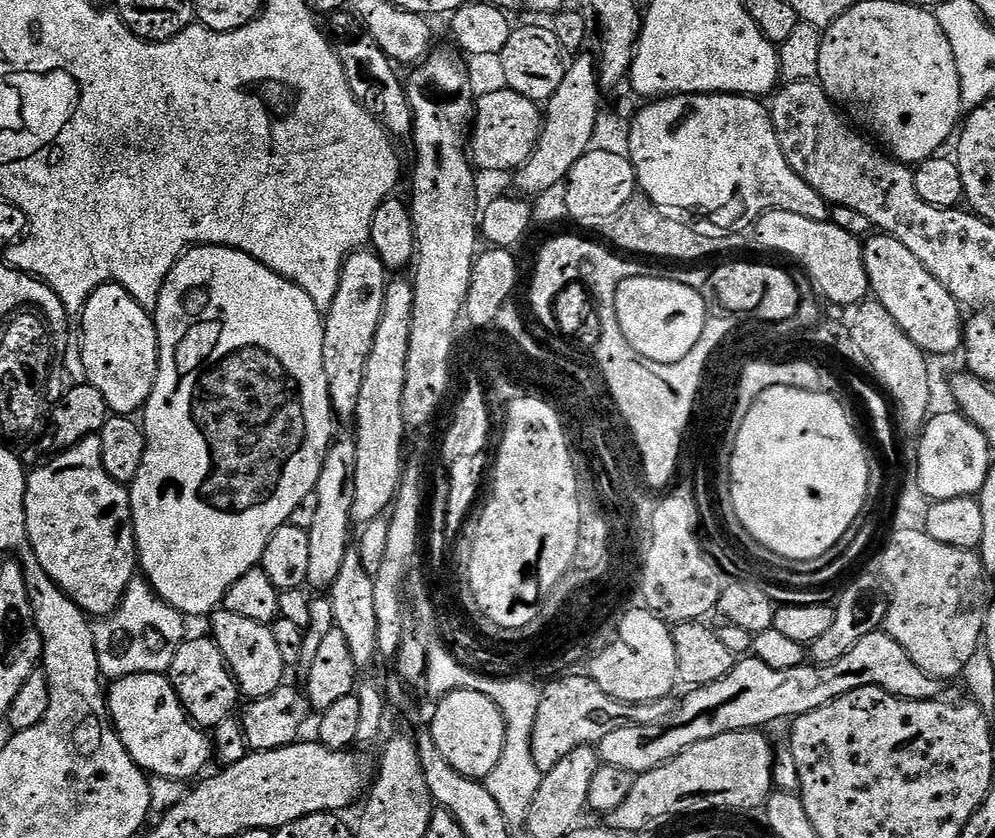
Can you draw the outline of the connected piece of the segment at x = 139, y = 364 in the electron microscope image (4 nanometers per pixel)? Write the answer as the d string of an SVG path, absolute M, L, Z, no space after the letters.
M104 284L90 294L78 323L78 360L84 366L84 380L106 398L109 413L117 416L139 413L154 390L156 371L160 369L156 321L149 309L139 304L120 284Z

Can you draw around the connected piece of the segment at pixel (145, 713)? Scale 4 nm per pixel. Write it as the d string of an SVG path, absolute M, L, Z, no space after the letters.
M164 672L125 674L121 680L113 680L107 685L106 695L110 723L120 735L122 746L126 746L130 758L145 773L192 782L208 763L213 763L211 739L189 718Z

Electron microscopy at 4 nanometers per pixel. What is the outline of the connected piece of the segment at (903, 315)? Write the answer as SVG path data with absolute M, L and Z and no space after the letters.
M872 234L863 241L862 247L871 295L878 302L882 302L886 310L890 310L894 322L898 322L898 326L902 326L902 330L906 330L909 338L926 354L935 357L934 355L948 356L951 352L959 353L964 343L966 320L965 317L960 317L961 305L957 304L950 290L946 290L946 286L942 286L942 282L938 282L938 278L934 278L934 274L930 274L930 270L922 266L913 251L898 242L898 238L887 234Z

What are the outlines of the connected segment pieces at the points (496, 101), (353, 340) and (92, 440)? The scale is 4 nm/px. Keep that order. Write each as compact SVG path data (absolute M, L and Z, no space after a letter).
M500 86L497 92L488 92L481 100L479 97L475 101L470 156L481 173L511 173L528 163L530 154L536 149L542 127L542 112L536 108L539 108L537 101L526 98L507 86Z
M359 249L344 261L338 294L327 309L324 321L323 368L327 374L332 410L340 421L351 423L365 377L366 362L377 333L389 281L388 269L375 251Z
M99 435L87 436L74 447L33 467L27 478L26 530L42 570L46 570L52 581L89 617L112 615L120 605L128 584L137 575L138 557L136 535L132 529L132 498L125 485L114 482L114 478L106 474L106 466L102 466Z

